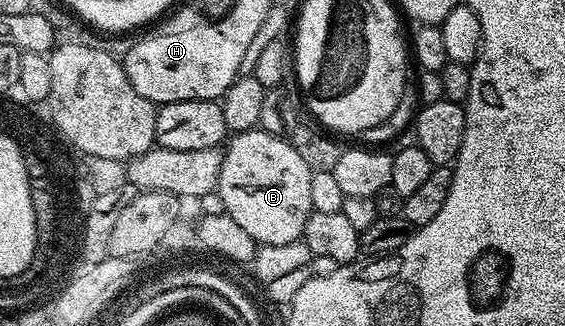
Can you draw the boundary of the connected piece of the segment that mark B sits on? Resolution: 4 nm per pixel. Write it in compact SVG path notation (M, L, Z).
M257 129L233 134L231 138L227 140L226 146L223 148L223 153L224 160L222 161L222 173L220 174L220 186L218 190L224 202L225 212L230 217L234 217L234 221L238 221L238 225L242 225L242 229L246 229L246 233L250 233L250 237L254 237L257 244L286 245L287 243L297 242L297 240L303 236L306 221L313 213L312 206L310 205L310 177L313 171L308 168L306 161L302 161L302 156L299 155L298 149L294 149L287 138L279 135L271 135L270 133Z

